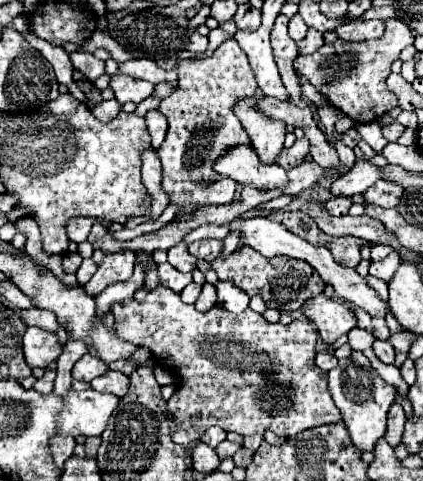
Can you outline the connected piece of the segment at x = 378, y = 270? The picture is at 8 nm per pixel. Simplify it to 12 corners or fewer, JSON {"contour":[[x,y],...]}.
{"contour":[[392,251],[386,259],[370,265],[370,275],[392,281],[400,255]]}

